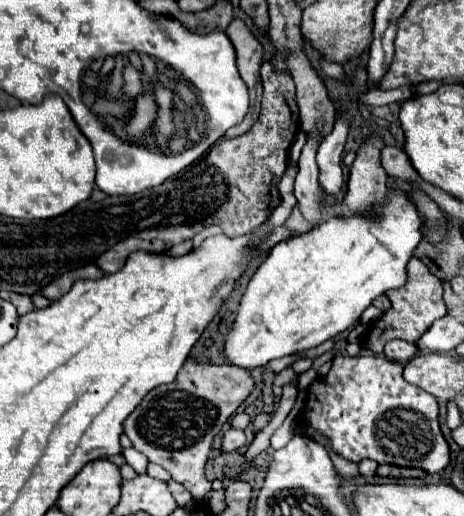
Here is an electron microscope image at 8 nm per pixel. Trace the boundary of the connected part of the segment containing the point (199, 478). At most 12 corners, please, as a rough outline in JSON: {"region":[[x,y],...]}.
{"region":[[187,357],[125,419],[133,447],[195,499],[247,369]]}

